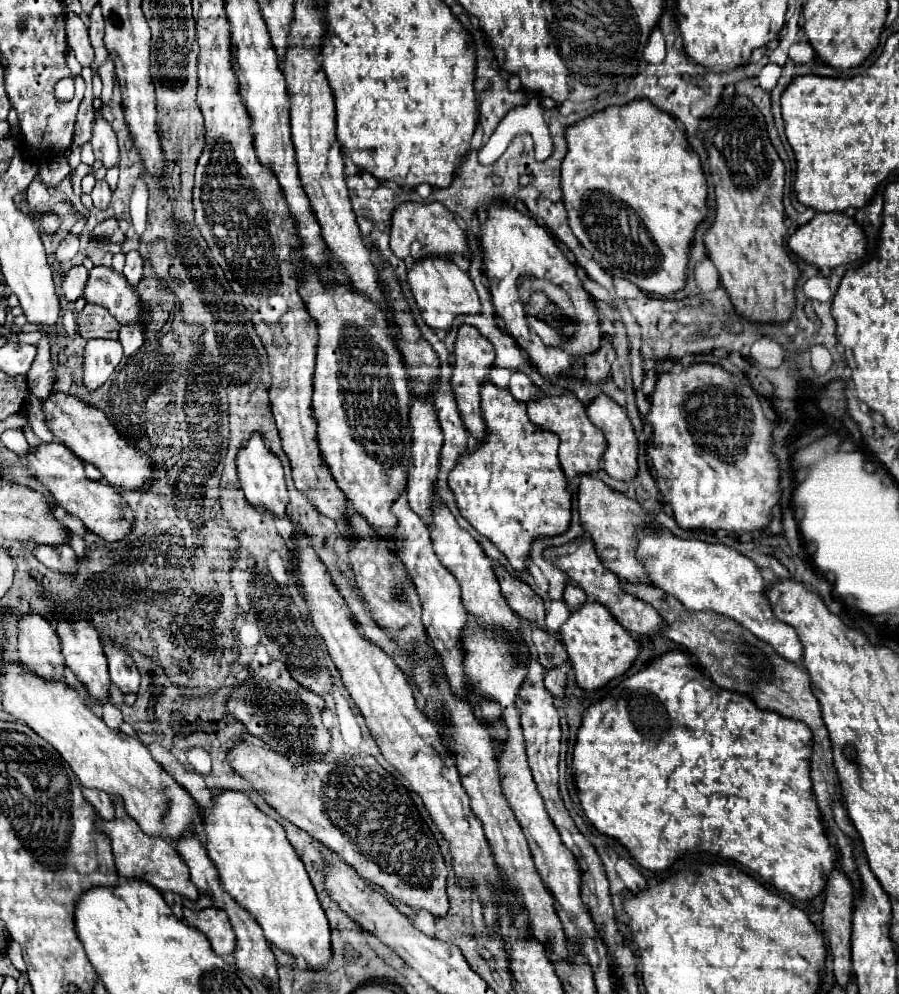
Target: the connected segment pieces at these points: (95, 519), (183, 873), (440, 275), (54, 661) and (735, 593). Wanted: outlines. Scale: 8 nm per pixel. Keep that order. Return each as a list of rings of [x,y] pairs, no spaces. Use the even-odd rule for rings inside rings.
[[[41,443],[35,451],[27,453],[25,461],[29,463],[29,473],[35,475],[51,491],[57,505],[63,507],[69,515],[81,519],[83,525],[95,535],[99,535],[103,541],[123,541],[131,533],[135,525],[133,509],[111,485],[87,479],[81,459],[75,457],[75,453],[63,443]]]
[[[113,797],[113,803],[115,803],[115,819],[101,821],[97,825],[97,829],[105,831],[105,835],[111,839],[111,849],[113,849],[117,873],[125,879],[143,879],[145,883],[153,885],[161,893],[175,891],[175,893],[195,901],[199,897],[199,891],[191,883],[189,869],[183,863],[183,859],[179,857],[179,853],[175,851],[175,847],[171,843],[167,843],[165,839],[151,839],[149,835],[145,835],[141,831],[141,827],[127,815],[127,811],[123,807],[123,799]]]
[[[427,257],[423,261],[417,261],[413,269],[409,269],[407,277],[409,277],[409,287],[419,305],[423,321],[427,323],[427,327],[435,331],[449,331],[457,315],[479,315],[481,313],[481,301],[477,297],[473,281],[469,279],[465,271],[461,271],[449,259]]]
[[[23,615],[19,619],[19,659],[25,667],[31,667],[45,679],[63,677],[61,641],[55,633],[55,625],[43,615]]]
[[[659,527],[657,531],[643,535],[643,539],[639,541],[639,561],[643,561],[653,583],[661,587],[667,595],[677,597],[687,609],[709,609],[717,615],[731,617],[745,629],[749,629],[757,639],[773,645],[773,649],[783,659],[803,659],[803,647],[795,629],[779,621],[771,611],[771,605],[765,597],[765,581],[761,577],[759,567],[735,549],[715,543],[703,543],[697,539],[679,539],[667,529]]]

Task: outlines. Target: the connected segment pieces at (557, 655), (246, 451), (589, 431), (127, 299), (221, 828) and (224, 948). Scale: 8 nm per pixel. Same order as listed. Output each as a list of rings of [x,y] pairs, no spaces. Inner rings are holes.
[[[533,627],[533,631],[531,631],[531,643],[533,643],[533,649],[537,653],[539,663],[545,669],[563,667],[569,661],[567,659],[567,651],[561,645],[561,641],[557,641],[553,635],[547,635],[547,631],[539,631],[537,627]]]
[[[251,435],[251,439],[239,451],[237,471],[239,471],[241,489],[245,491],[245,497],[251,503],[251,507],[263,507],[265,511],[273,513],[279,519],[287,517],[289,493],[287,493],[287,487],[285,487],[285,473],[283,473],[281,461],[269,451],[269,447],[265,447],[261,435]]]
[[[563,393],[561,397],[543,397],[539,401],[529,401],[527,403],[527,413],[529,419],[539,427],[555,433],[561,443],[559,443],[559,463],[567,479],[573,479],[577,475],[595,475],[601,469],[601,457],[605,451],[605,439],[599,435],[597,427],[589,421],[585,407],[573,393]]]
[[[91,269],[83,295],[87,303],[103,305],[121,325],[143,323],[143,303],[139,303],[139,295],[135,295],[125,275],[115,269]]]
[[[231,789],[219,791],[211,799],[211,803],[213,803],[211,809],[201,809],[203,811],[203,833],[207,837],[209,857],[213,859],[219,871],[225,891],[229,891],[231,897],[255,917],[255,921],[265,931],[265,939],[269,941],[269,945],[275,945],[293,957],[303,957],[307,967],[325,967],[331,961],[329,923],[315,895],[315,889],[309,881],[309,875],[299,855],[295,853],[293,845],[289,843],[283,827],[269,815],[261,813],[255,807],[255,803],[241,791],[231,791]]]
[[[183,907],[183,919],[187,921],[187,925],[205,933],[217,955],[229,955],[235,951],[235,933],[223,911],[215,907],[201,911],[191,911]]]

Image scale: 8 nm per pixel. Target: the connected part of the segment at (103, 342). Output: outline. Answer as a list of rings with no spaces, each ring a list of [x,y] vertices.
[[[91,339],[83,353],[83,385],[89,391],[99,389],[115,371],[123,357],[121,343],[111,339]]]

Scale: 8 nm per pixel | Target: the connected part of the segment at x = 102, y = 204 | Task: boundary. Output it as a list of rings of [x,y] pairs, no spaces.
[[[97,181],[93,191],[91,191],[91,199],[93,199],[93,207],[97,209],[107,209],[109,201],[111,201],[111,189],[107,185],[107,181]]]

